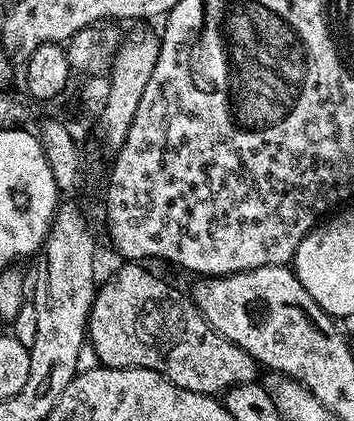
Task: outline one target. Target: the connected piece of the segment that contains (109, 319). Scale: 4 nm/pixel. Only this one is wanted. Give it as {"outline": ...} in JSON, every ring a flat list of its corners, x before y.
{"outline":[[123,263,119,270,112,273,111,277,103,281,102,284,96,288,95,298,91,304,91,313,87,317,87,335,89,338,89,349,95,352,95,357,100,366,109,369,152,369,162,375,168,377,169,380,177,387,181,387,185,391,193,391,194,393,206,393,208,395,222,395,227,390,232,389,235,385,243,385,246,381,255,381,255,369,257,370,257,363,248,355,244,349,237,347,229,339,221,336,210,323,201,315,201,311,195,306,194,301,188,299,186,296,179,297,172,305,158,305,155,301,167,301,171,297,171,289,159,277,154,277,153,274,147,270,148,266,143,263]]}

